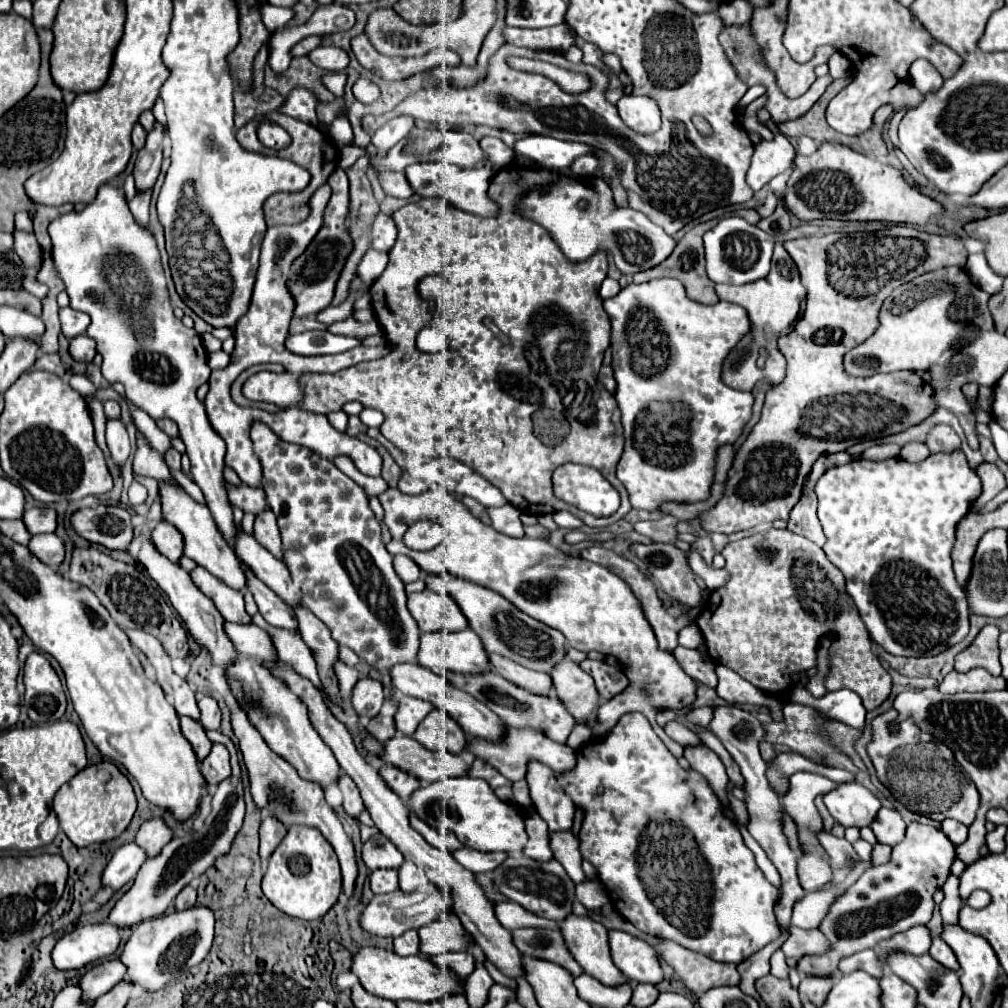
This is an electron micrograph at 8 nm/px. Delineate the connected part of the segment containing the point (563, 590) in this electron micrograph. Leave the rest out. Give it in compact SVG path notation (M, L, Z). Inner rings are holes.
M435 487L421 495L405 495L399 489L387 489L379 495L379 499L385 511L383 523L391 533L391 541L387 543L389 553L403 553L411 557L423 571L451 571L453 575L473 583L477 581L499 595L503 593L523 613L561 631L569 645L575 647L569 648L567 655L577 664L585 659L585 653L595 649L605 655L615 655L623 665L627 665L625 675L631 683L621 695L615 695L599 707L599 719L593 727L595 737L605 737L625 713L639 711L649 719L653 731L659 735L665 747L675 757L683 755L683 747L665 735L663 727L657 725L655 715L667 705L669 709L689 707L695 701L695 679L683 671L671 653L659 651L653 629L645 619L635 593L623 579L619 579L607 567L581 557L565 555L545 539L515 539L495 531L489 525L483 525L445 487ZM419 519L437 521L445 529L445 539L433 551L413 551L403 545L405 531Z

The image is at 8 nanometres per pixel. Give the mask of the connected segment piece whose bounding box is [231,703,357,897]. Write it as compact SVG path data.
M233 703L231 723L233 723L233 731L239 739L239 749L243 753L247 771L249 771L253 801L263 809L263 813L269 811L269 813L277 815L277 819L281 819L281 823L285 823L285 825L297 823L297 825L309 825L309 827L319 829L323 833L323 837L333 845L333 849L339 857L341 871L343 871L343 891L345 891L347 897L351 897L355 877L357 877L357 863L355 863L353 843L347 837L347 833L343 831L343 825L337 819L335 811L327 805L327 801L323 797L323 789L317 787L317 783L309 783L309 781L301 779L297 775L297 771L289 763L285 763L285 759L281 759L279 755L269 751L269 745L261 739L259 731L249 723L249 719L245 719L245 713L235 703Z

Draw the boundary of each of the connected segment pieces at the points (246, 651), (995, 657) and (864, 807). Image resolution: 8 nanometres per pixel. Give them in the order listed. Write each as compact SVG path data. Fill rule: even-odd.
M225 623L225 631L235 645L235 651L245 657L265 659L269 663L279 663L277 649L267 631L257 625L239 625L239 623Z
M985 625L977 635L975 643L971 643L965 651L961 651L955 657L955 669L965 673L975 667L983 667L991 675L1001 675L997 639L999 639L999 629L995 625Z
M839 783L825 795L825 805L835 821L845 827L865 827L875 819L881 801L861 783Z

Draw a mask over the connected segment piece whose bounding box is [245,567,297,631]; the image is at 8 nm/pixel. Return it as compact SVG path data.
M245 567L245 573L249 573L249 591L253 593L265 621L273 627L295 631L297 629L297 619L295 619L291 607L273 589L269 589L265 583L261 583L253 575L253 571L249 571L249 567Z

